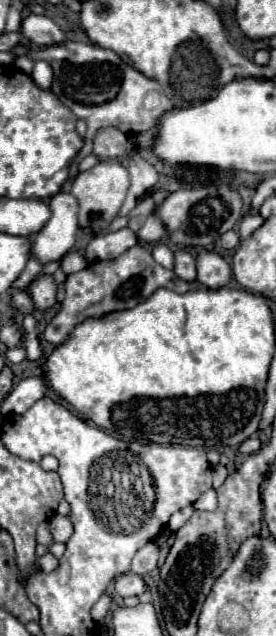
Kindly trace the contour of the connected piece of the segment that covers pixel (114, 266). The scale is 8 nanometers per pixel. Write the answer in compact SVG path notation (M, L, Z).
M134 246L130 250L126 250L126 254L120 254L114 260L106 260L106 262L94 262L90 266L86 266L80 272L74 272L66 278L66 298L62 300L62 308L60 312L46 324L44 330L44 340L52 342L52 344L60 344L66 340L66 336L72 332L72 328L92 316L104 316L108 312L116 312L116 310L126 310L132 308L140 302L144 302L154 290L158 288L170 288L174 292L188 292L198 288L198 282L188 284L184 280L180 280L172 270L162 268L154 258L152 252L144 246Z

